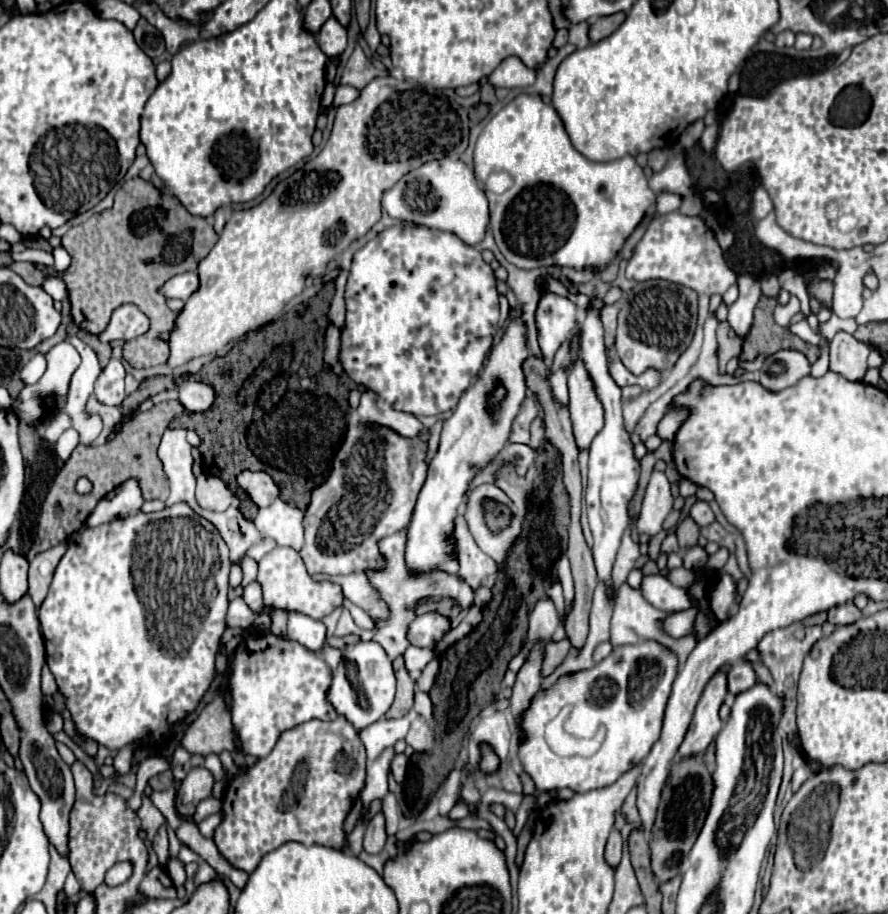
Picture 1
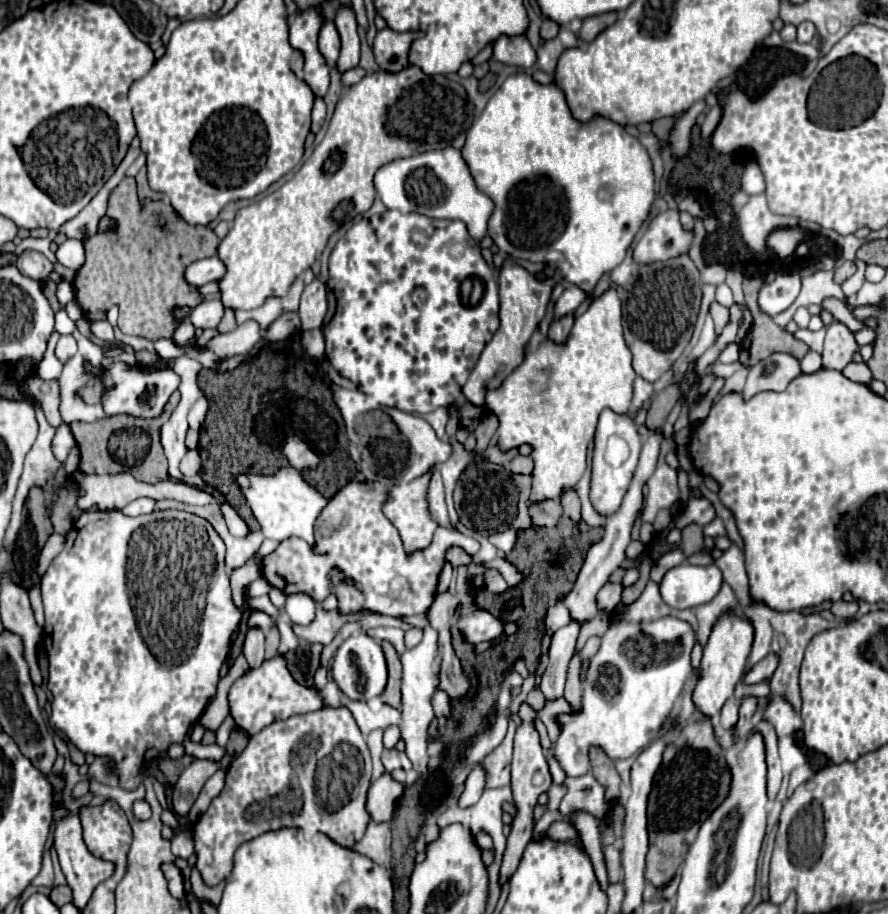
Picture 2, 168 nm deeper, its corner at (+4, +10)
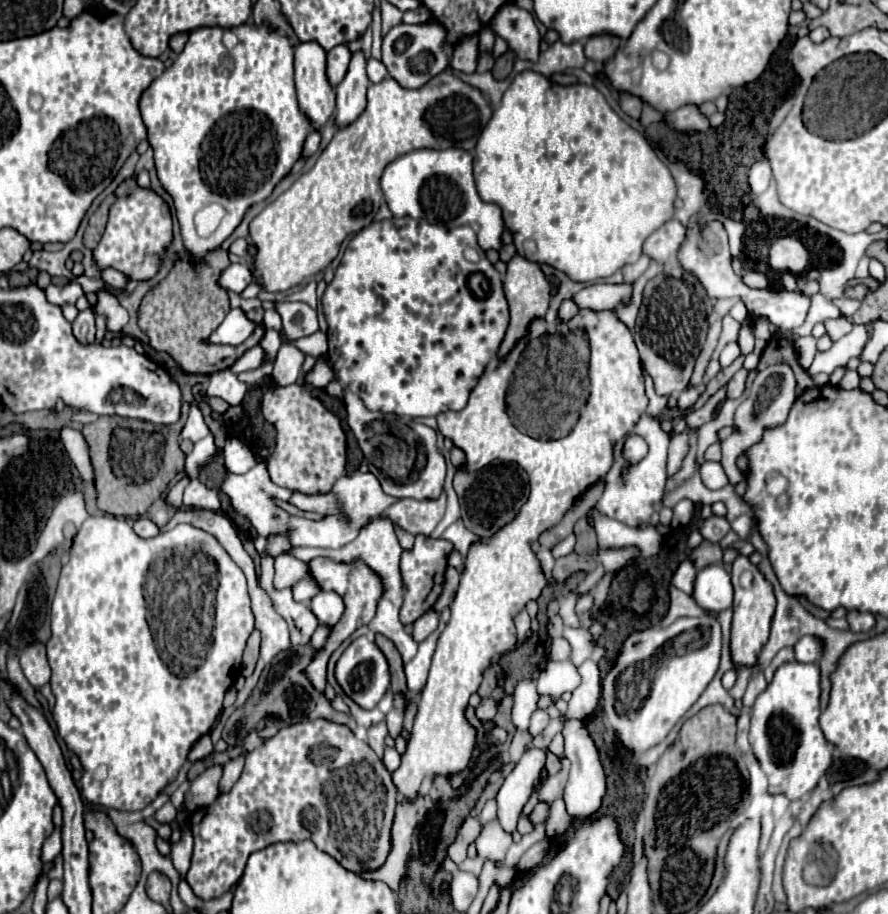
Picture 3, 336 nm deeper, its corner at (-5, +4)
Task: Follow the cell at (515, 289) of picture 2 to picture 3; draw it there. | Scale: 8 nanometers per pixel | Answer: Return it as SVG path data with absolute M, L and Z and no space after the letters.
M518 254L508 262L508 272L504 278L504 292L506 292L506 300L510 304L510 326L508 326L508 332L502 340L498 360L506 360L506 356L512 352L512 348L528 334L530 324L534 320L540 320L546 316L548 304L550 304L550 286L546 282L540 266L518 256Z

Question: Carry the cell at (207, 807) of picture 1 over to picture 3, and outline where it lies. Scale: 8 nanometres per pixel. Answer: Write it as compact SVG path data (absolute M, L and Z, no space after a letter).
M238 756L224 766L224 776L220 780L220 792L228 792L238 782L242 774L242 766L244 766L244 756Z

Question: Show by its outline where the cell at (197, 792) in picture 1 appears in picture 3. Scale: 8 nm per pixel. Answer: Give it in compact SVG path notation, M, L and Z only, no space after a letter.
M210 766L206 772L202 772L188 790L188 800L184 800L184 806L188 812L200 810L210 806L218 798L218 782L222 778L222 766Z

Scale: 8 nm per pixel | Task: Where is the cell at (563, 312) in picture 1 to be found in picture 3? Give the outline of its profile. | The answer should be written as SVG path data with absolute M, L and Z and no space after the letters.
M592 284L574 296L578 308L614 310L620 302L628 302L632 292L630 284Z

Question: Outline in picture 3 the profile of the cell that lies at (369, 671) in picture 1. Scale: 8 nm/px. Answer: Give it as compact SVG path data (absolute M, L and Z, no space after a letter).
M366 636L356 638L340 656L338 664L336 664L336 680L342 686L342 690L354 700L358 702L358 706L362 708L374 708L380 698L388 692L390 688L390 670L388 670L388 662L382 654L382 650L376 646L376 642L368 640Z

